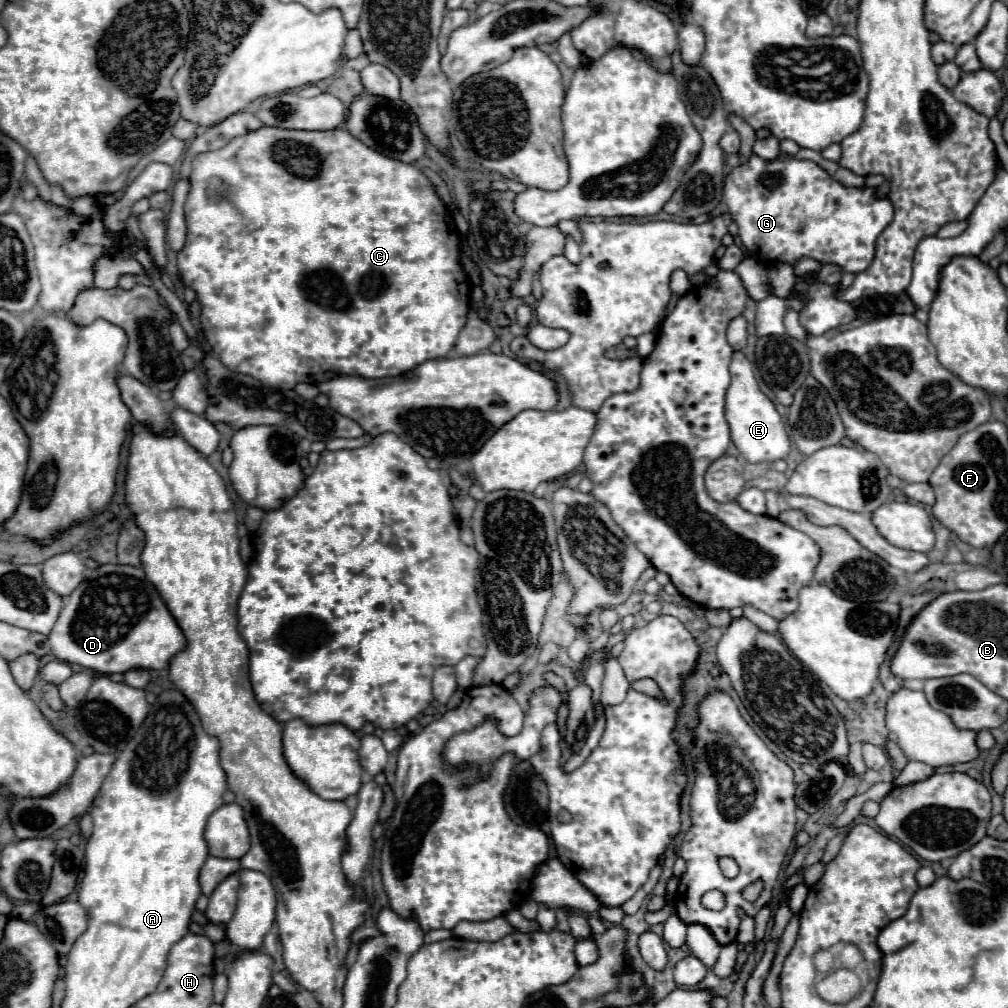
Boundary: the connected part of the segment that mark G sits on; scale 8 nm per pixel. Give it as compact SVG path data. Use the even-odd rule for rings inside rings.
M756 155L748 159L748 165L738 165L724 181L724 201L732 219L738 225L738 235L750 257L766 263L796 265L802 257L812 257L820 265L838 265L842 273L862 273L874 259L874 245L878 235L894 219L894 207L888 197L876 197L872 187L846 187L832 179L814 161L800 161L794 157L782 157L764 161ZM742 169L748 173L742 175Z

